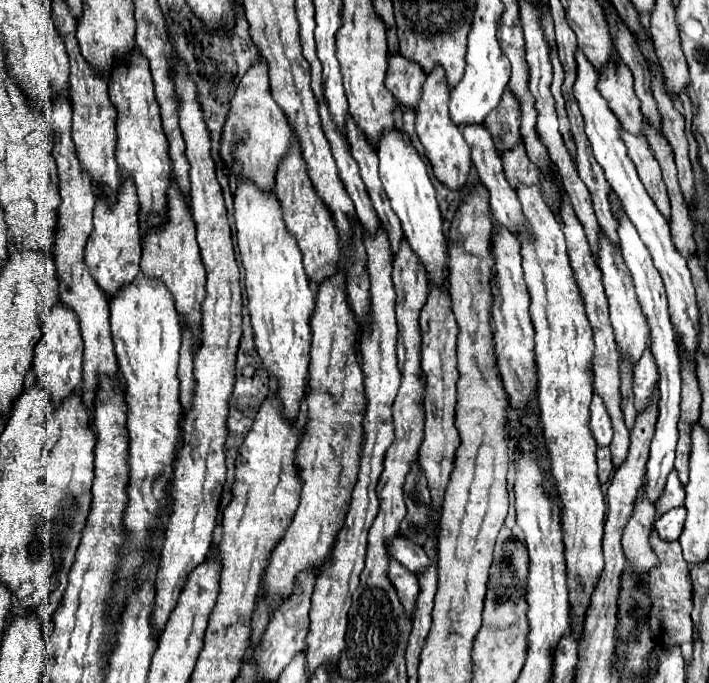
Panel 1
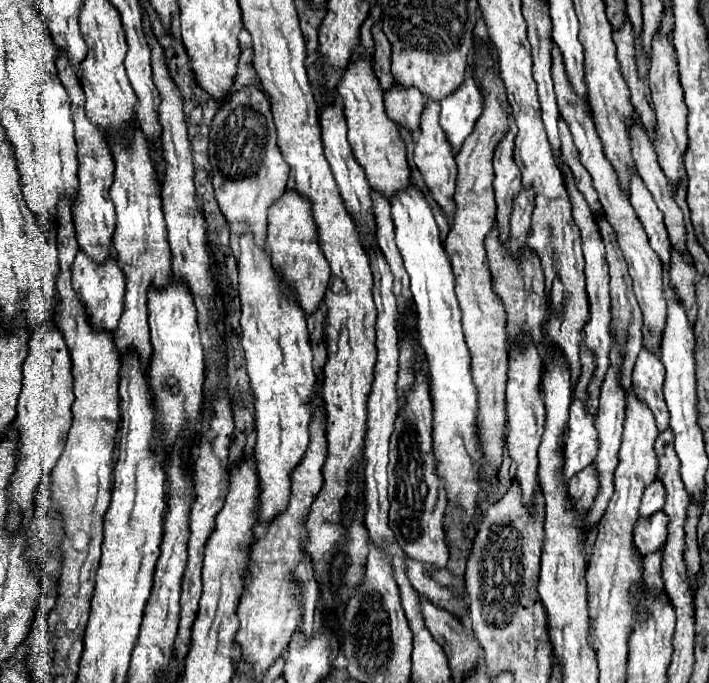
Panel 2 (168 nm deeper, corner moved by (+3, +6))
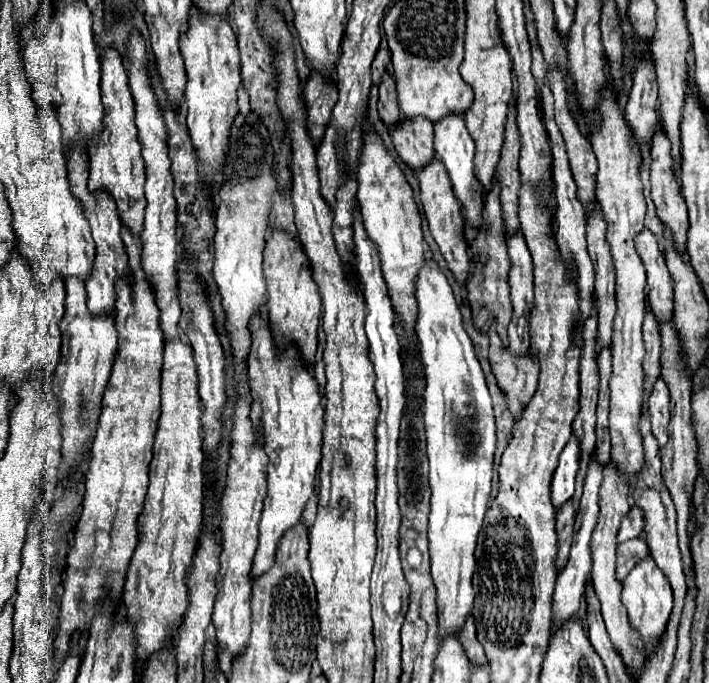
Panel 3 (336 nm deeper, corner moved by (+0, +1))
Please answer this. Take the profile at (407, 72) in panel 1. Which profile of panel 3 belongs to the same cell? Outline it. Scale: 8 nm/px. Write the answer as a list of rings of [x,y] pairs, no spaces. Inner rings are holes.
[[[403,117],[389,133],[397,153],[409,167],[419,169],[435,157],[433,123],[425,117]]]

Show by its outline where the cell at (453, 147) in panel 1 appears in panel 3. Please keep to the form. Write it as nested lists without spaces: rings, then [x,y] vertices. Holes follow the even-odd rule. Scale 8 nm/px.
[[[433,159],[421,173],[419,173],[419,183],[421,183],[421,203],[429,221],[431,235],[435,237],[445,261],[449,263],[449,269],[453,271],[455,279],[463,283],[469,275],[469,255],[467,255],[467,243],[463,241],[463,213],[459,201],[455,201],[455,193],[451,189],[451,179],[447,177],[447,169],[443,167],[443,161]]]

